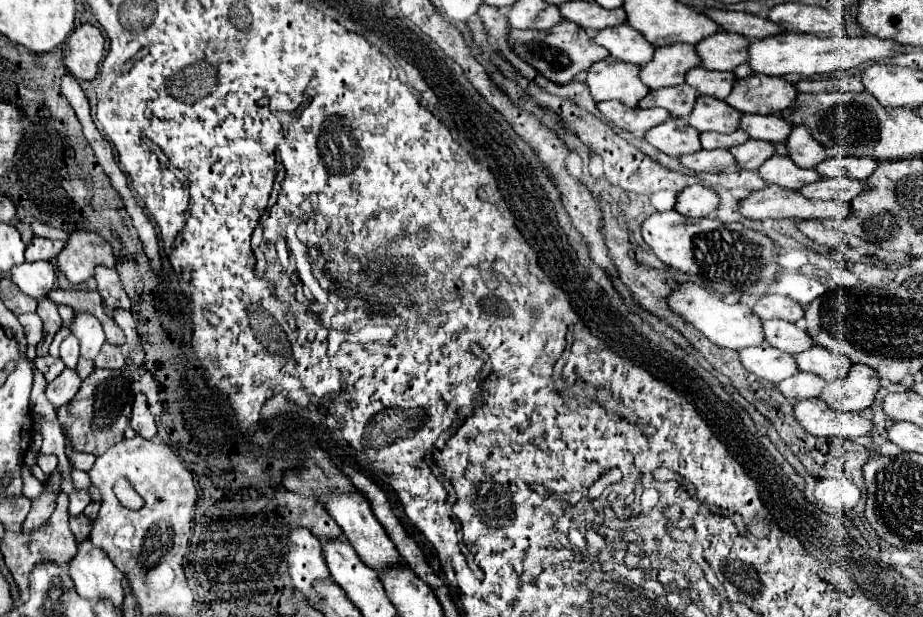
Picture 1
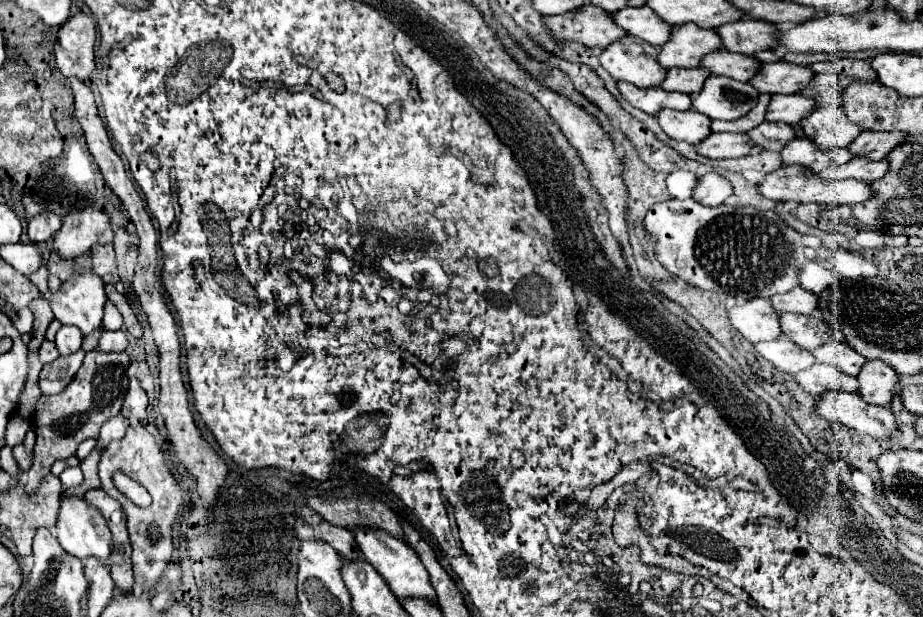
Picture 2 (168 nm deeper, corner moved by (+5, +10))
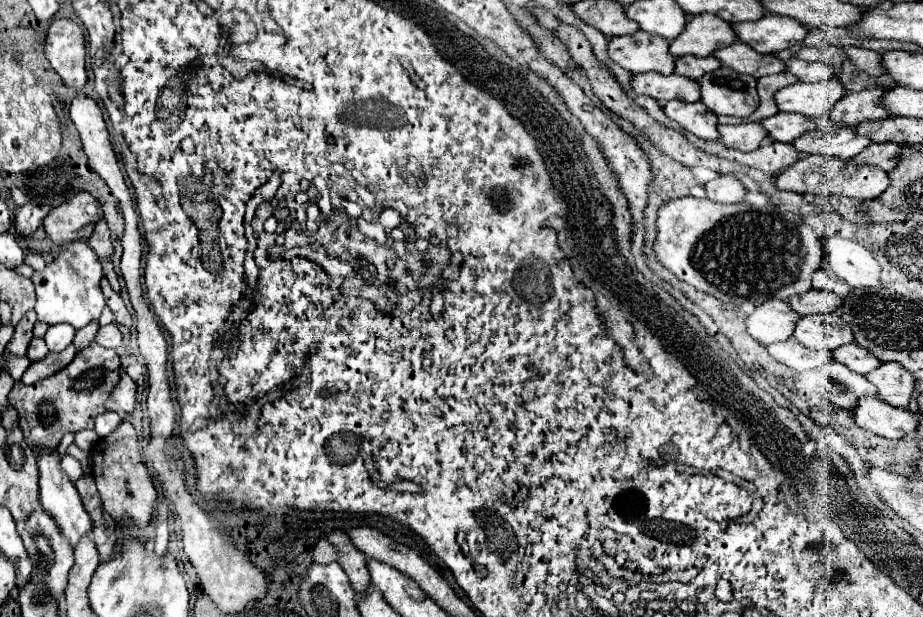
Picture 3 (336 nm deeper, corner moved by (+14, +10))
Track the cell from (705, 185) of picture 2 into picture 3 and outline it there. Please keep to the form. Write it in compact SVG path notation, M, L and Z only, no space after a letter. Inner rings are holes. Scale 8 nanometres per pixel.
M722 174L722 176L714 178L714 180L710 180L704 188L706 188L708 198L712 202L736 204L736 202L744 202L744 198L746 198L746 188L736 176Z

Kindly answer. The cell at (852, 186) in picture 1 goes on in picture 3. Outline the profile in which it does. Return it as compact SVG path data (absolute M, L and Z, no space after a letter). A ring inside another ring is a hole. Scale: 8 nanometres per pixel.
M874 142L864 152L854 156L854 160L860 164L876 164L886 172L890 172L900 162L900 152L904 146L906 144L898 144L898 142Z

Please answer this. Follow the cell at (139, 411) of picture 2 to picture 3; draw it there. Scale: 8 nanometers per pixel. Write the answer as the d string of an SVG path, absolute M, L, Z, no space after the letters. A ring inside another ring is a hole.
M122 372L110 398L106 400L106 410L128 414L134 412L134 404L136 404L136 382L126 372Z

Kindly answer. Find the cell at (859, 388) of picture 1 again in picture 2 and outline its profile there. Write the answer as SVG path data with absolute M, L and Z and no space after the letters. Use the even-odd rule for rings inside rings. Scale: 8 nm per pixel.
M867 360L861 366L857 380L859 380L857 396L861 396L867 404L887 406L895 390L897 372L883 364L881 360Z

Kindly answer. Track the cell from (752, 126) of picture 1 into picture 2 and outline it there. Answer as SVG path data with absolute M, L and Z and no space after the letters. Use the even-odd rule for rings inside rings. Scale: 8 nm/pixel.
M777 94L777 96L771 96L765 120L797 126L801 118L805 118L805 114L809 114L813 108L815 108L815 102L801 94L791 94L791 96Z

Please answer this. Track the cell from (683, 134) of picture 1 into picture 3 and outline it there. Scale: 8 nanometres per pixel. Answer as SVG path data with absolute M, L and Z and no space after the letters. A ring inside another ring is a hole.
M670 100L664 106L664 112L672 118L678 120L686 130L692 134L704 138L704 140L718 140L718 116L708 110L700 102L682 102L682 100Z

